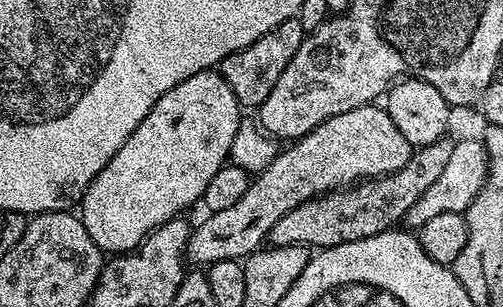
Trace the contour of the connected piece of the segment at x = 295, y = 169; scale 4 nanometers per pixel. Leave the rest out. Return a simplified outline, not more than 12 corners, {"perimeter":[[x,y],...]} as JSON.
{"perimeter":[[378,103],[287,145],[232,207],[191,228],[187,262],[242,261],[292,207],[400,171]]}

